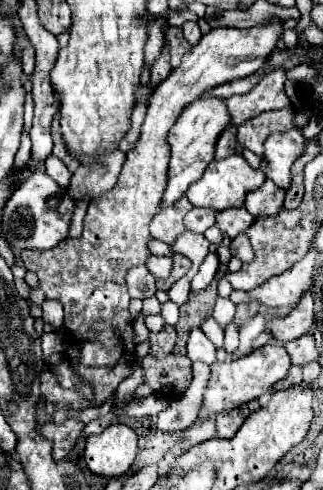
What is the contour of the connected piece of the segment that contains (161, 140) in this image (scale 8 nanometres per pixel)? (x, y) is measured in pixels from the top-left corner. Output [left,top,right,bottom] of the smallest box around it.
[21,18,283,414]

